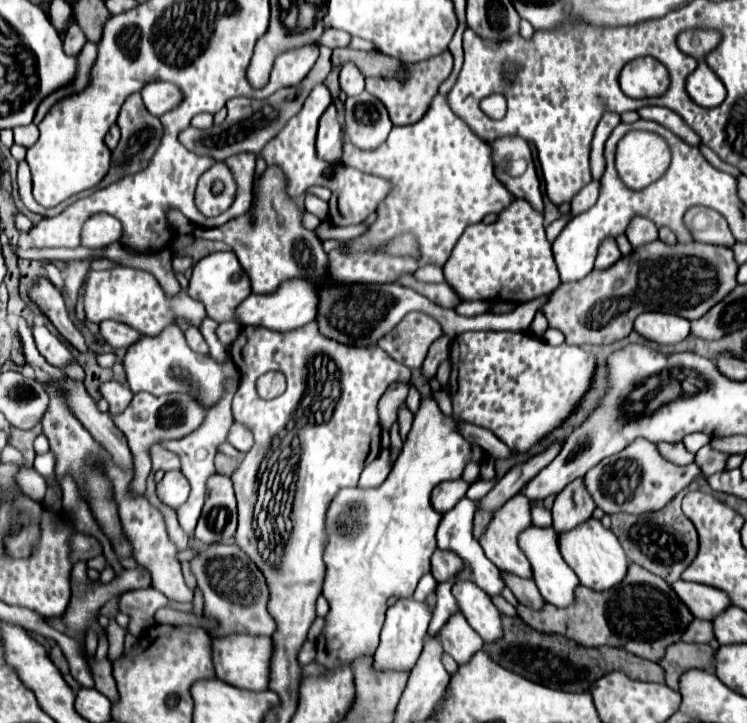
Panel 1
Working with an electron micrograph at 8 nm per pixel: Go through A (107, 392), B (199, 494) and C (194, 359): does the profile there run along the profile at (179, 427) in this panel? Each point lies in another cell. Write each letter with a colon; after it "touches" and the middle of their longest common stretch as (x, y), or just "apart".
A: touches (125, 407)
B: touches (186, 434)
C: touches (173, 393)

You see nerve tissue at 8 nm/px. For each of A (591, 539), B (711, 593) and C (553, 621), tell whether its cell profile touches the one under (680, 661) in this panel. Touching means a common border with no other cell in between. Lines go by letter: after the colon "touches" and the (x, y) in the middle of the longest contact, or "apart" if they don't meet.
A: apart
B: apart
C: touches (667, 649)

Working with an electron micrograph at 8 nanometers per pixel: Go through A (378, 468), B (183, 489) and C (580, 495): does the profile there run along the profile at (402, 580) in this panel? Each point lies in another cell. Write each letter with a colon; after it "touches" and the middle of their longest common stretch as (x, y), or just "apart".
A: touches (376, 486)
B: apart
C: apart

